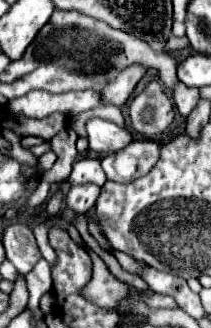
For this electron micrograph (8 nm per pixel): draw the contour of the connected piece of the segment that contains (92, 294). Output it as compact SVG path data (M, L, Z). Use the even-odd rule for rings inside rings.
M85 244L84 248L92 260L92 277L81 294L85 294L85 300L97 306L119 308L121 302L129 298L129 288L107 270L103 260L88 245Z

